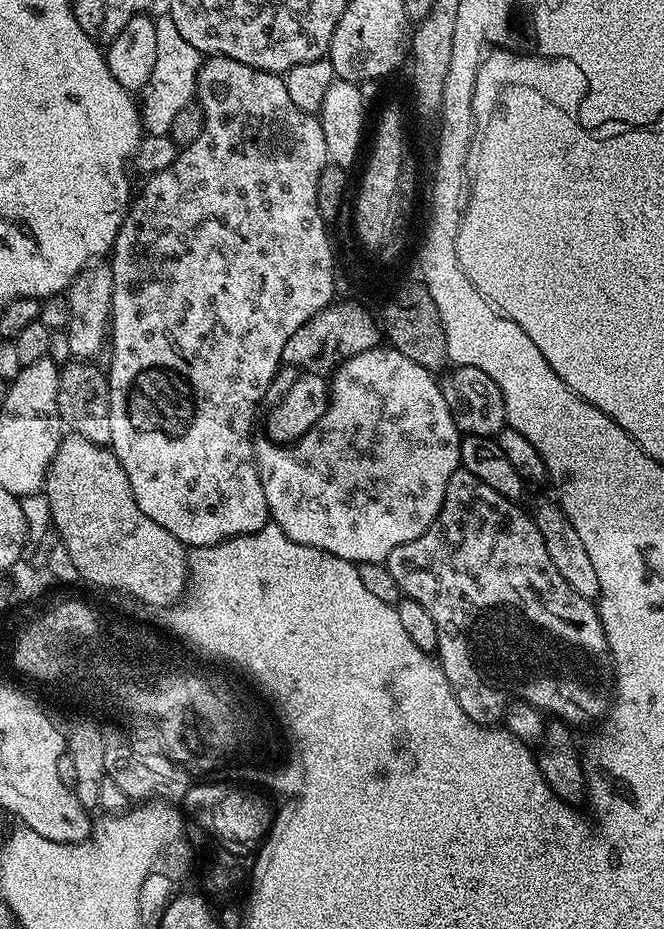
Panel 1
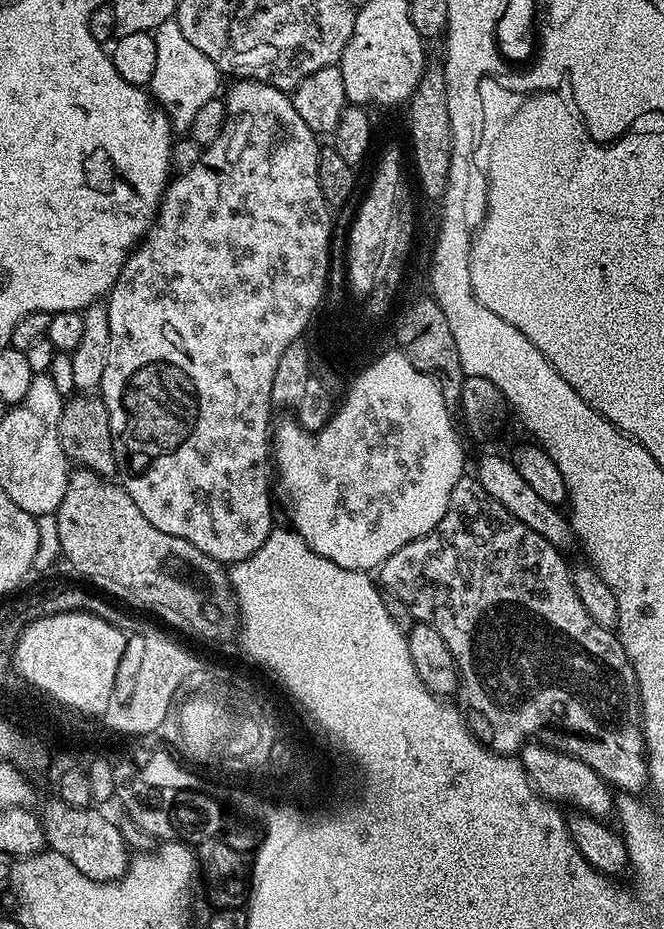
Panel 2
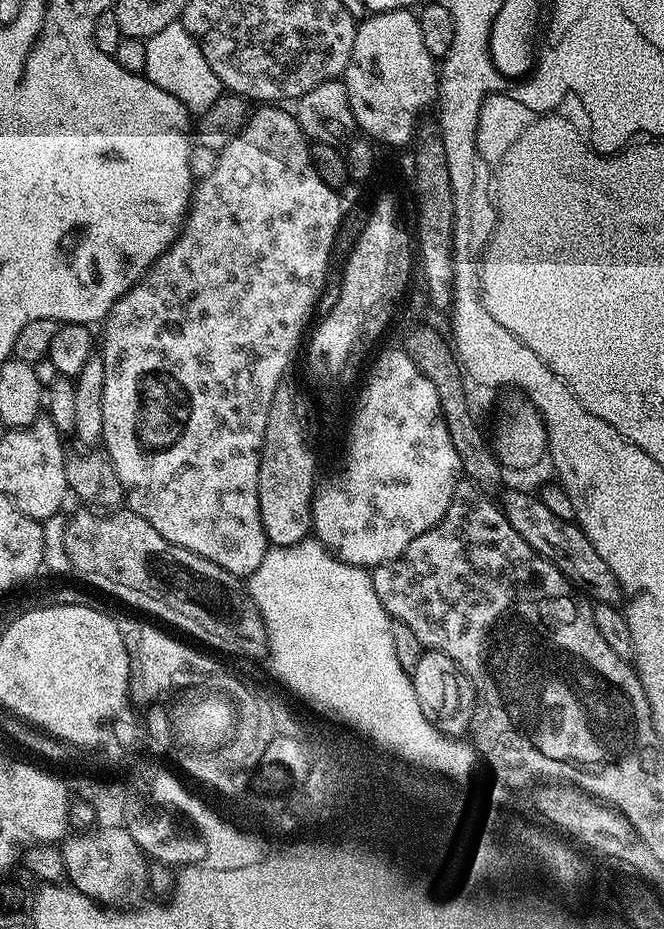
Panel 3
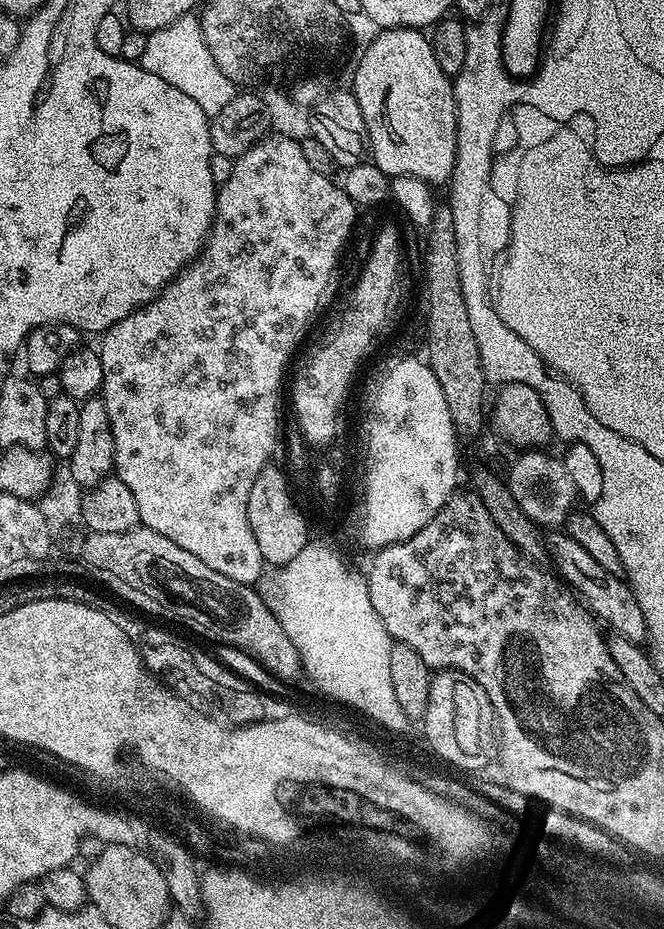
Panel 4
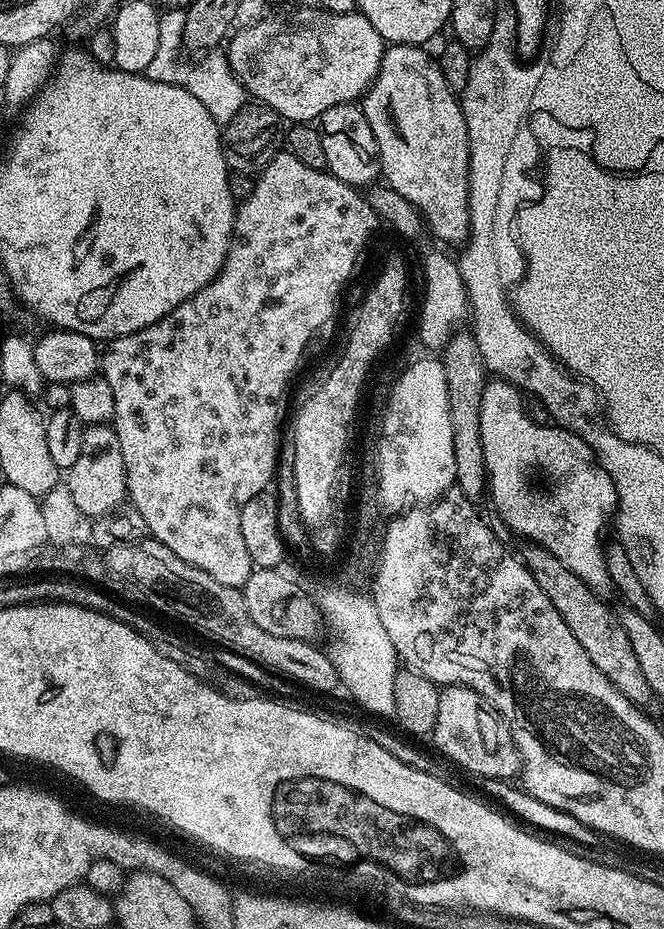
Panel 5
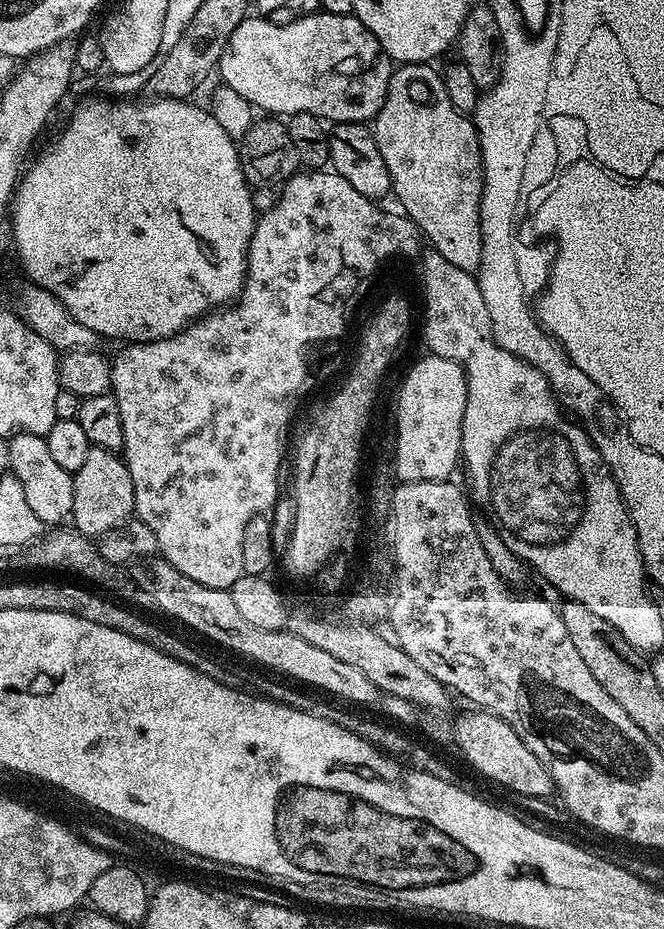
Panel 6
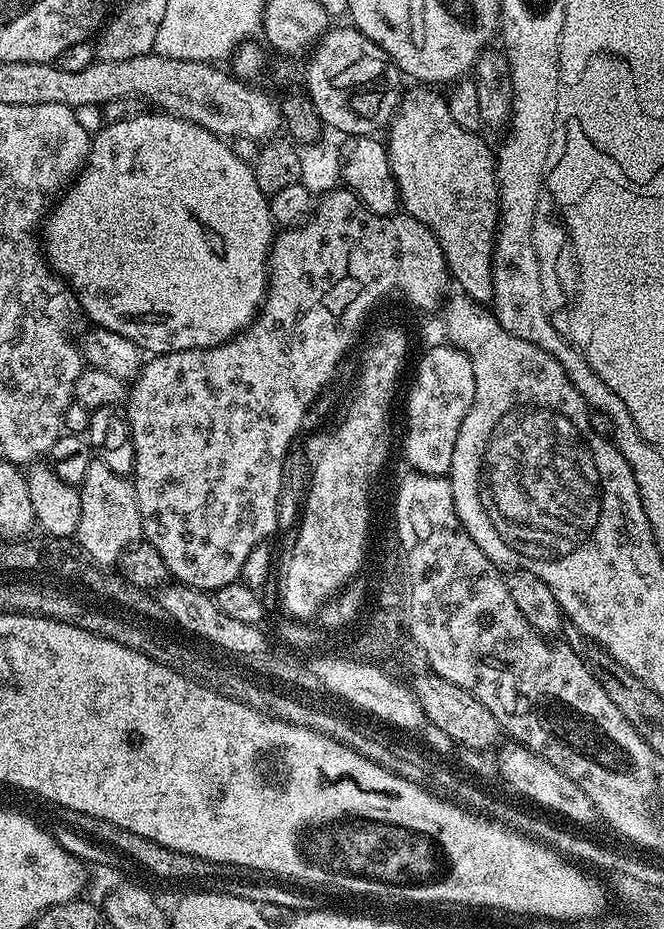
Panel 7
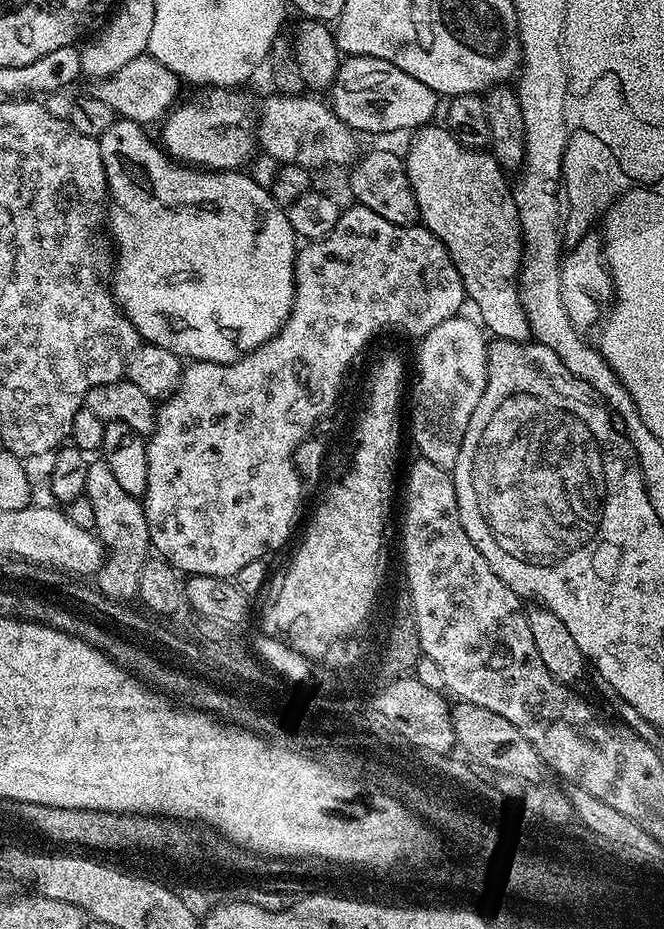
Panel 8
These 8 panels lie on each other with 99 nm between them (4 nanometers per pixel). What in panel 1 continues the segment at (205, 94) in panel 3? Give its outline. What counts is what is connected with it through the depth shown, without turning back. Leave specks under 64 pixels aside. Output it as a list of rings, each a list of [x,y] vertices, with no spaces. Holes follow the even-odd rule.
[[[167,14],[155,17],[158,30],[158,54],[154,58],[154,71],[150,74],[150,82],[138,93],[140,123],[143,131],[150,136],[169,135],[174,126],[174,118],[178,118],[178,110],[193,103],[196,95],[196,79],[202,63],[202,53],[194,50],[178,26],[174,26],[172,17]]]

